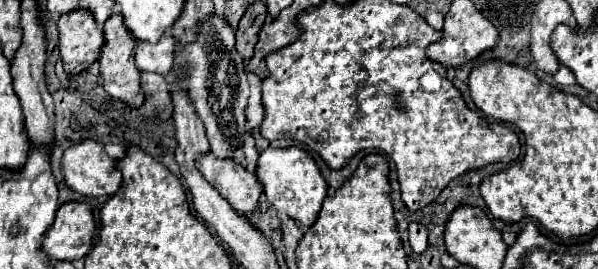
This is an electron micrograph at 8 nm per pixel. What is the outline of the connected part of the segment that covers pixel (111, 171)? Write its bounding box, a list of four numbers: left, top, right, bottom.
[63,141,121,197]

